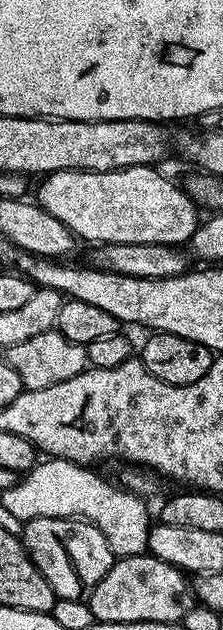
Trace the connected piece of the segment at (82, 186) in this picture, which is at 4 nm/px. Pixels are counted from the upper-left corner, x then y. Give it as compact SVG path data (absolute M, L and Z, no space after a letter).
M149 165L104 173L65 169L46 174L33 197L41 208L53 215L53 219L61 219L61 223L65 223L67 230L74 233L80 242L186 246L200 225L200 210L182 184L174 185L157 170Z

